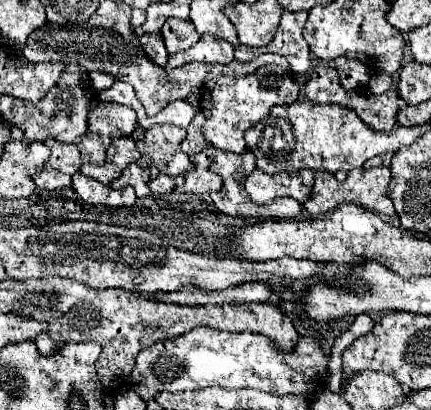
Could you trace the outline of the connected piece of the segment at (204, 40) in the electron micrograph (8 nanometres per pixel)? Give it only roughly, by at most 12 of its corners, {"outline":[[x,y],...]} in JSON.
{"outline":[[202,35],[194,49],[169,55],[165,68],[192,61],[228,65],[234,45]]}

